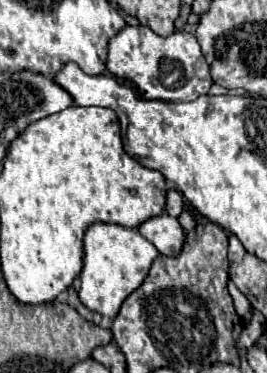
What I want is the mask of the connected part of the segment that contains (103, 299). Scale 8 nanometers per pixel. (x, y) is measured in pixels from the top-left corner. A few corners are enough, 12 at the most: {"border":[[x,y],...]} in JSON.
{"border":[[92,224],[80,300],[114,318],[160,252],[138,228]]}

